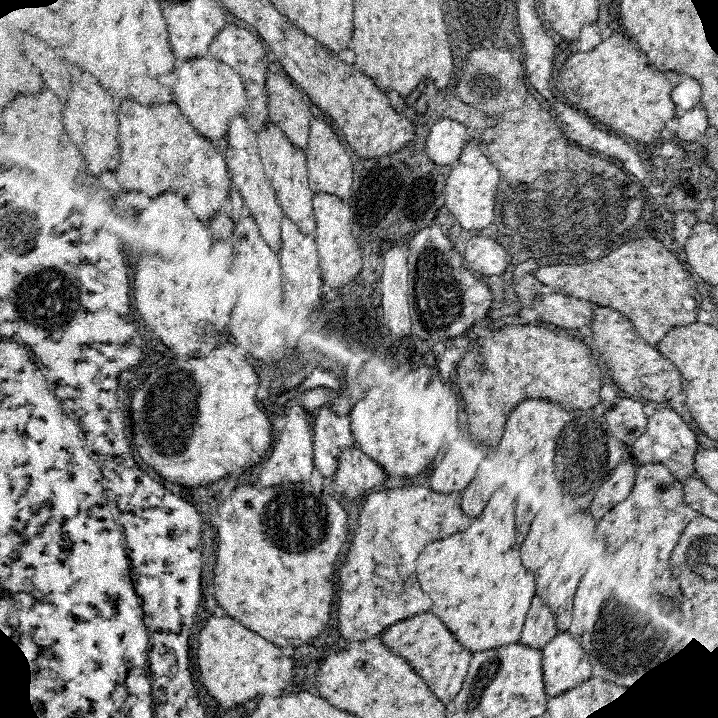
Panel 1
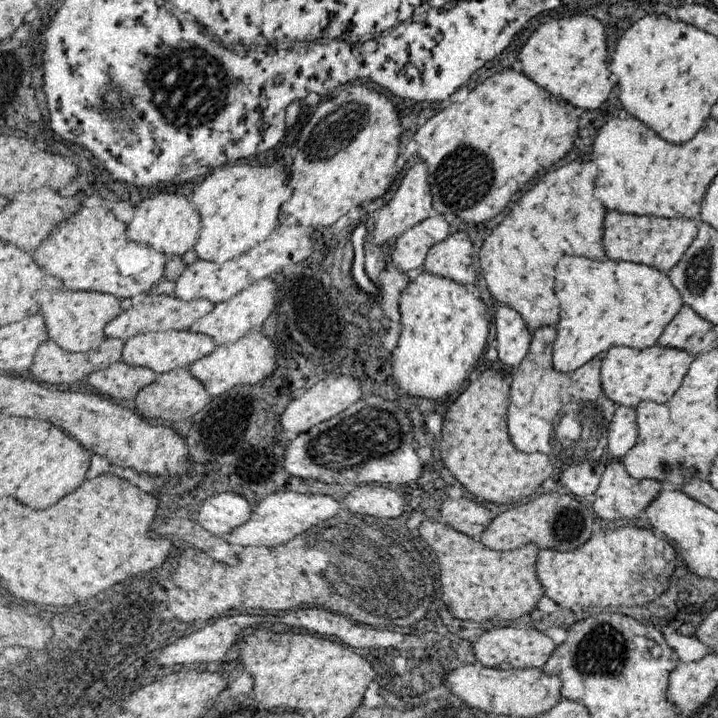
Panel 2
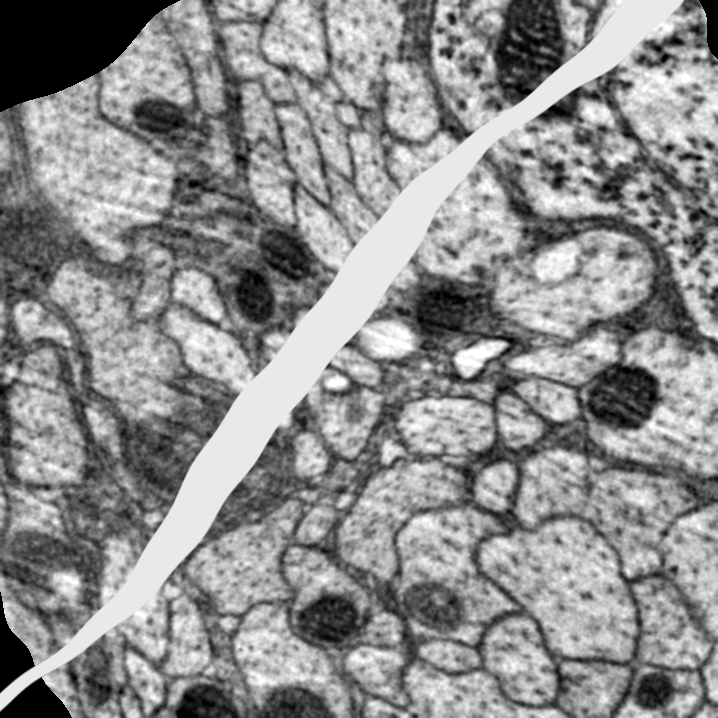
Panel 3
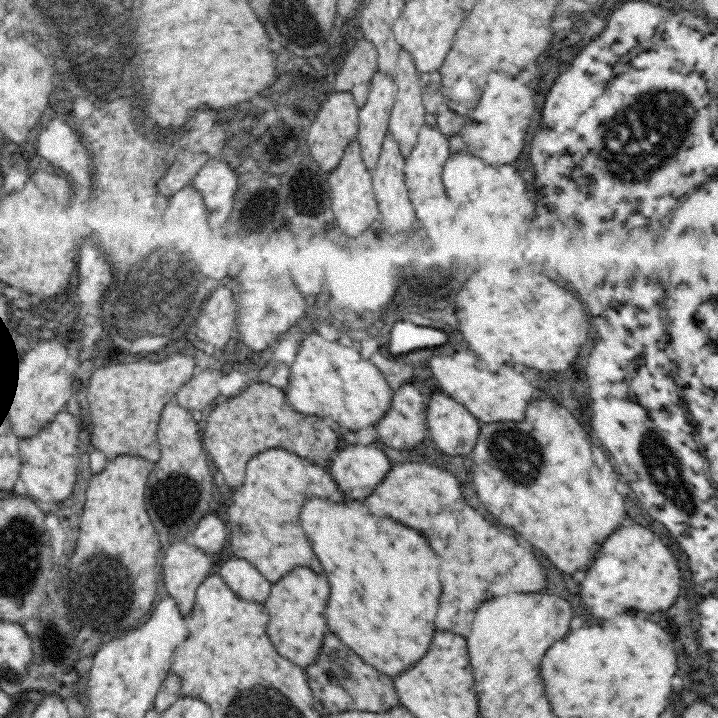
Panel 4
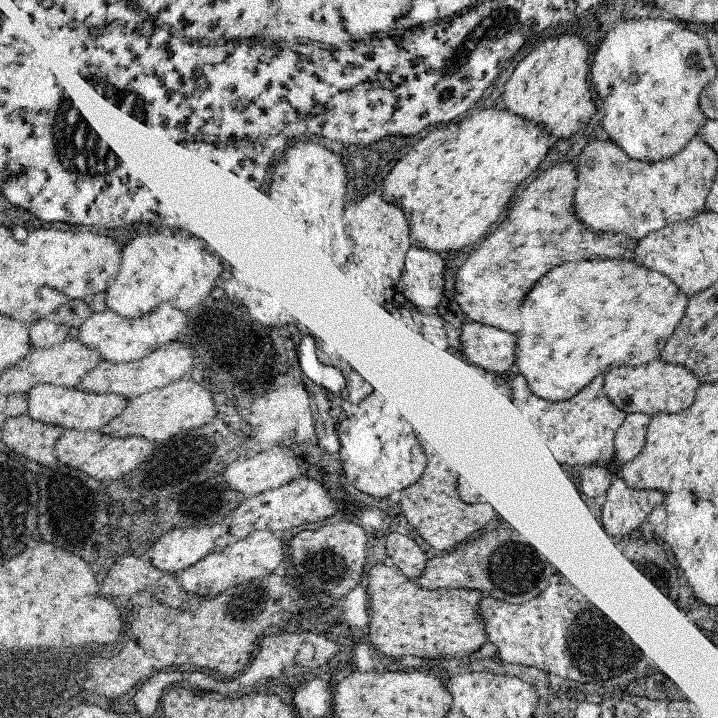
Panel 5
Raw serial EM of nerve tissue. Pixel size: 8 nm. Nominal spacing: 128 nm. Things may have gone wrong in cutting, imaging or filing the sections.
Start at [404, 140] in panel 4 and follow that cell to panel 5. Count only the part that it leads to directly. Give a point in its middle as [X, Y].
[71, 364]

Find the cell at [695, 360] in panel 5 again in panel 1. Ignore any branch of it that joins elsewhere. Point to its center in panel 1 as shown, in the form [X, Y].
[540, 629]

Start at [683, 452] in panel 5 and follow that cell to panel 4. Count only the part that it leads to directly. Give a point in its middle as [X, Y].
[262, 708]

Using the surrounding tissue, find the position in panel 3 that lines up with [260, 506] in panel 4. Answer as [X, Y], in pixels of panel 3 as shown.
[424, 572]

